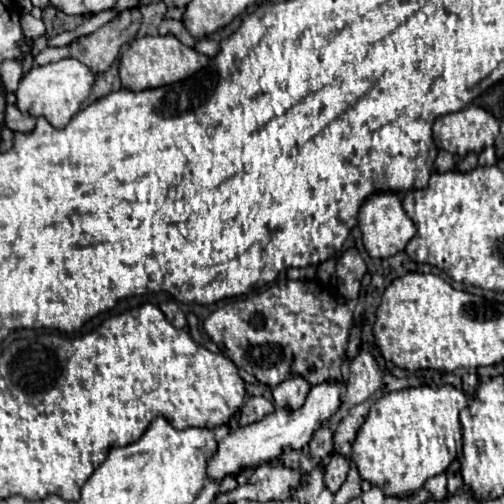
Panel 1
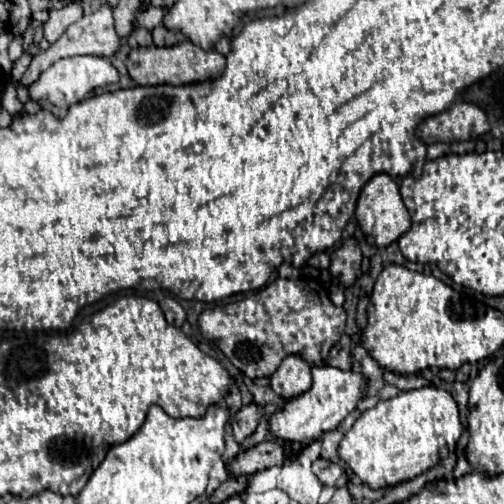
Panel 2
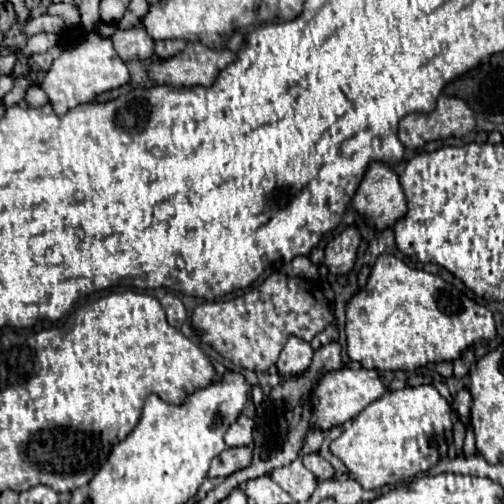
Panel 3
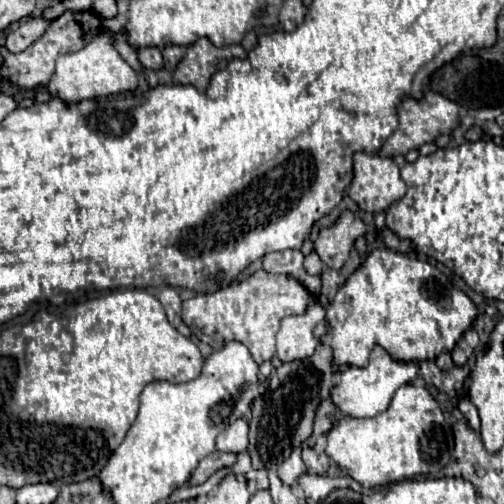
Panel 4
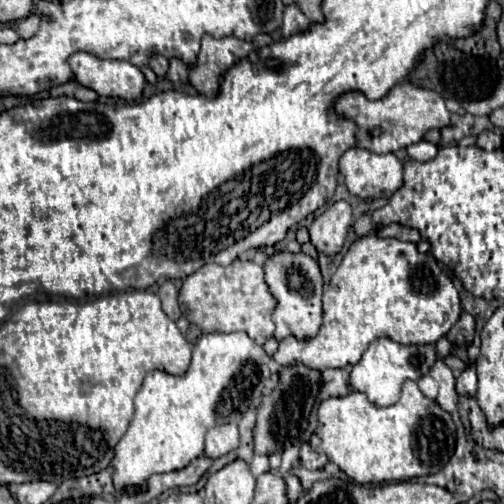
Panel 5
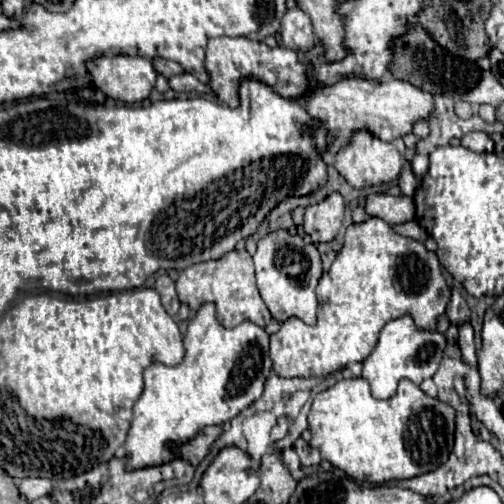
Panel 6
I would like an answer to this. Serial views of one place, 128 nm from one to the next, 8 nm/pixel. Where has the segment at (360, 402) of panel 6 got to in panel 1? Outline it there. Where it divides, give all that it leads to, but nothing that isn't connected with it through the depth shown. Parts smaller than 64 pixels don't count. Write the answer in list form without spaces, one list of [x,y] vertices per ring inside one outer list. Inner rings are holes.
[[[420,386],[384,394],[372,404],[352,442],[352,460],[362,480],[378,486],[386,496],[410,496],[436,474],[442,474],[462,450],[458,412],[468,406],[464,392],[454,386]]]

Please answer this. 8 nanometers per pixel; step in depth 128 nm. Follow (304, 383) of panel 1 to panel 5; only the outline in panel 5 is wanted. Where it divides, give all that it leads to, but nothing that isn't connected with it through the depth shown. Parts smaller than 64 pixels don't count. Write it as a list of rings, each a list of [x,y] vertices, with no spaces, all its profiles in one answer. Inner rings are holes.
[[[272,252],[264,262],[264,280],[268,292],[276,300],[272,320],[276,324],[274,336],[278,340],[294,334],[296,338],[312,338],[322,324],[322,274],[318,260],[304,252]]]

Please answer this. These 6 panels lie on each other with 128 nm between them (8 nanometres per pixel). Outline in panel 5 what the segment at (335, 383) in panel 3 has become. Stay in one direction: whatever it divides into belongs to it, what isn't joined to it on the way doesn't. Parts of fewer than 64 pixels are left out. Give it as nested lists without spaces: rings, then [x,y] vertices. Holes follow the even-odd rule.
[[[376,338],[368,350],[364,352],[362,360],[352,368],[350,374],[350,386],[354,390],[360,390],[368,396],[368,400],[376,406],[392,406],[400,398],[404,380],[418,380],[436,362],[436,348],[432,344],[420,344],[420,346],[404,346],[394,342],[392,338]]]

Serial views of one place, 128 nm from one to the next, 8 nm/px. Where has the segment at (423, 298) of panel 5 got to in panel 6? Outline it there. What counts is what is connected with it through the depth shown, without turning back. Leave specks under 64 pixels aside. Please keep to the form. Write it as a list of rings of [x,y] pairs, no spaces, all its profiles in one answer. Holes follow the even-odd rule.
[[[368,218],[360,224],[350,224],[344,234],[344,246],[332,262],[330,270],[322,274],[316,286],[318,296],[318,320],[314,326],[298,318],[280,322],[280,330],[270,336],[270,360],[272,370],[284,378],[312,378],[326,376],[350,362],[362,362],[376,346],[376,336],[388,320],[410,314],[418,328],[434,330],[438,316],[446,312],[450,300],[450,288],[442,276],[442,266],[434,252],[426,250],[422,242],[394,232],[390,224],[380,218]]]

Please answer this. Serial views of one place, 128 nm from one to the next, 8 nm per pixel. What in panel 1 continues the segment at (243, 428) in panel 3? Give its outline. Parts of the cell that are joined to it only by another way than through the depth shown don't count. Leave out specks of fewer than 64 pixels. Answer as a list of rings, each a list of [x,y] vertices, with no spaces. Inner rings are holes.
[[[250,396],[244,406],[242,406],[242,414],[240,414],[240,426],[248,426],[254,424],[256,420],[262,420],[266,414],[270,414],[274,410],[274,404],[266,398],[254,398]]]

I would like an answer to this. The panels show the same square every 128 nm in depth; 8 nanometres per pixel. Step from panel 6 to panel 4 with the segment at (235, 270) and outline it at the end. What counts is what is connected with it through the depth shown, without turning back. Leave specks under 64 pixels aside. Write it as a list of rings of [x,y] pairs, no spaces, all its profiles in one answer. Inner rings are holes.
[[[258,270],[242,282],[230,282],[216,292],[198,294],[182,302],[182,318],[188,328],[214,350],[230,340],[238,340],[250,348],[256,362],[270,360],[276,352],[276,332],[284,316],[302,314],[308,304],[308,290],[288,274],[270,274]]]

